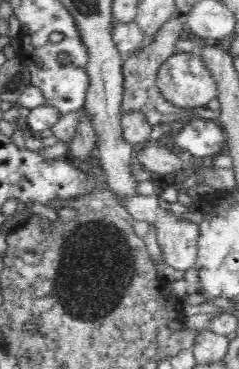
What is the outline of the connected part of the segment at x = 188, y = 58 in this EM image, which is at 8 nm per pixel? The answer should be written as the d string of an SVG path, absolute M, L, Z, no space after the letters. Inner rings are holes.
M176 51L174 55L171 55L160 66L155 85L156 90L163 95L165 101L170 101L182 109L206 108L210 99L216 98L219 92L211 71L204 65L200 53L197 51Z

